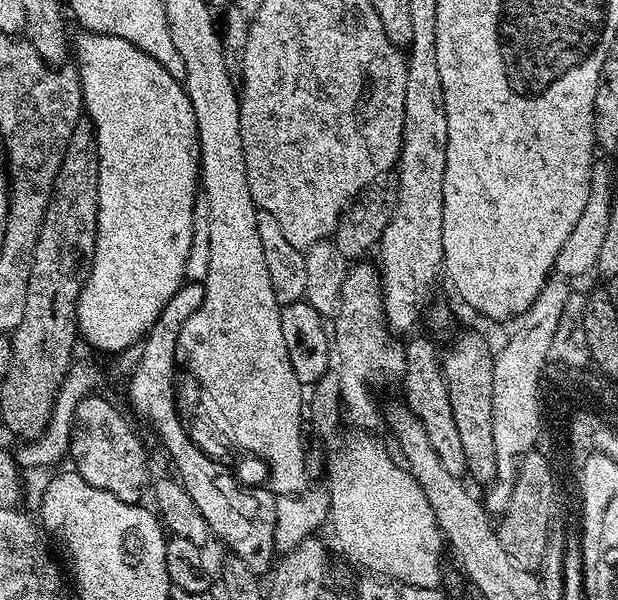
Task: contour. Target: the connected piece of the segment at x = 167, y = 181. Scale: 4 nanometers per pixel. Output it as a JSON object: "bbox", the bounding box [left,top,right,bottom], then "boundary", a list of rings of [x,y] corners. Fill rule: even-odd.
{"bbox":[74,30,200,354],"boundary":[[[87,30],[79,33],[81,36],[74,40],[76,61],[74,67],[80,74],[80,85],[84,95],[84,112],[93,128],[96,130],[96,145],[100,151],[100,165],[98,166],[98,214],[96,215],[96,249],[92,259],[92,269],[84,279],[80,297],[76,303],[76,326],[79,335],[92,348],[100,352],[114,352],[121,354],[134,343],[143,341],[154,322],[162,314],[166,302],[174,298],[176,291],[185,283],[186,254],[190,254],[190,238],[192,237],[192,215],[194,202],[198,198],[200,188],[200,139],[198,126],[194,118],[194,106],[190,106],[190,98],[184,91],[184,85],[175,76],[171,76],[150,54],[138,50],[126,38],[117,36],[99,36],[96,32]]]}

